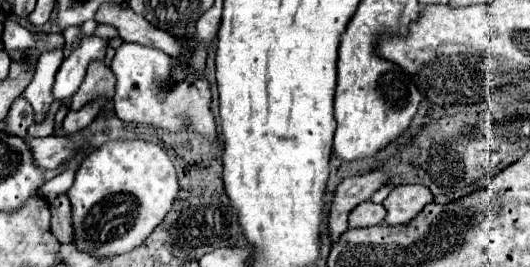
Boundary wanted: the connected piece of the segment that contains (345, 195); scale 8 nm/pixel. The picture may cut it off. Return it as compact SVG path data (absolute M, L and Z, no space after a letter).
M370 172L364 176L352 176L346 178L336 190L328 212L328 232L332 244L338 242L340 234L346 232L346 220L348 214L364 200L368 200L382 184L386 182L386 176L382 172Z

